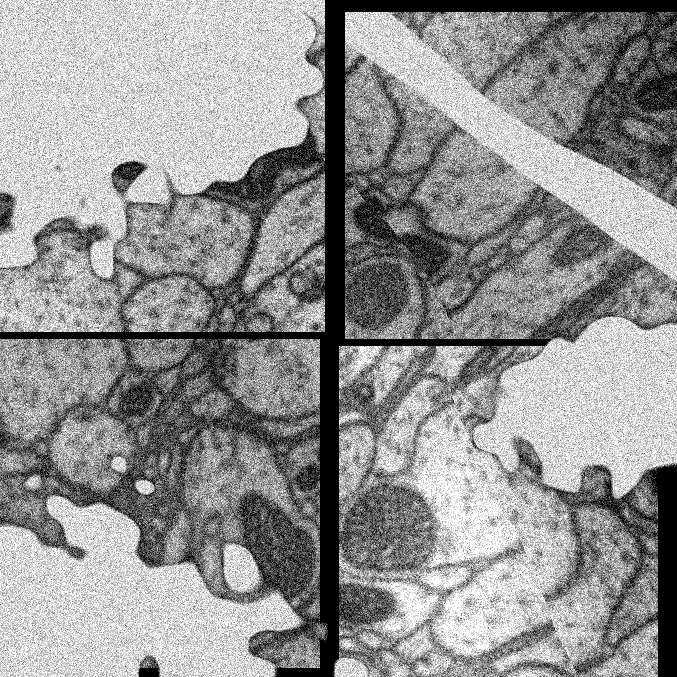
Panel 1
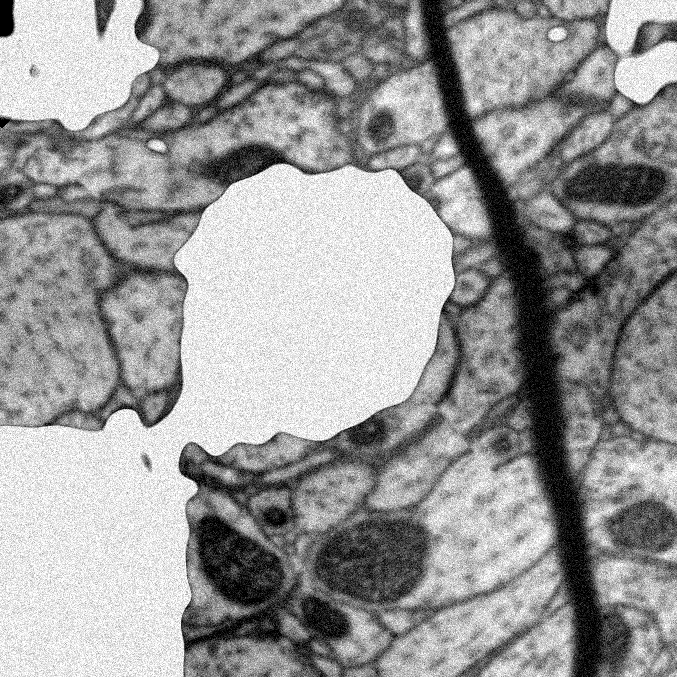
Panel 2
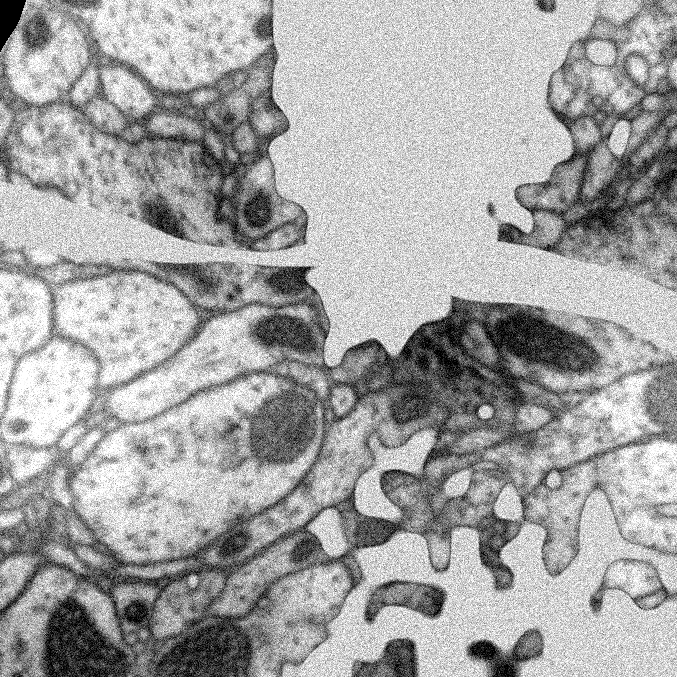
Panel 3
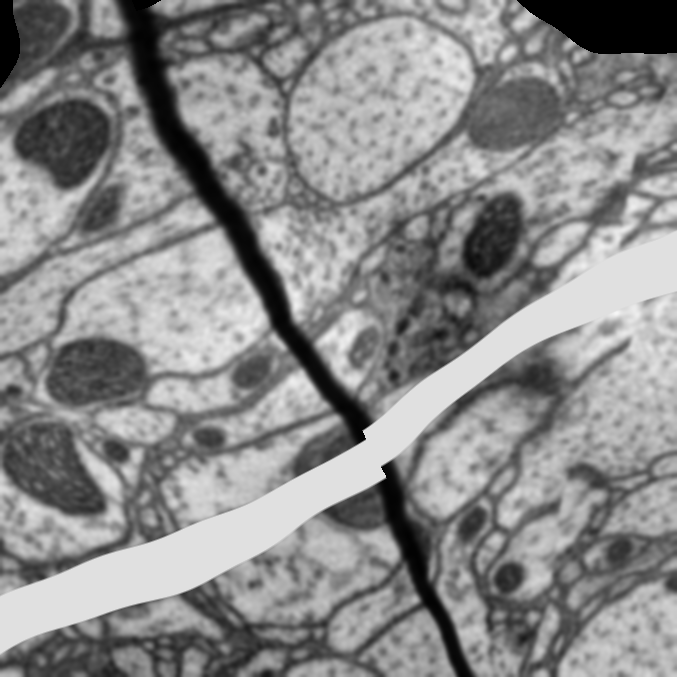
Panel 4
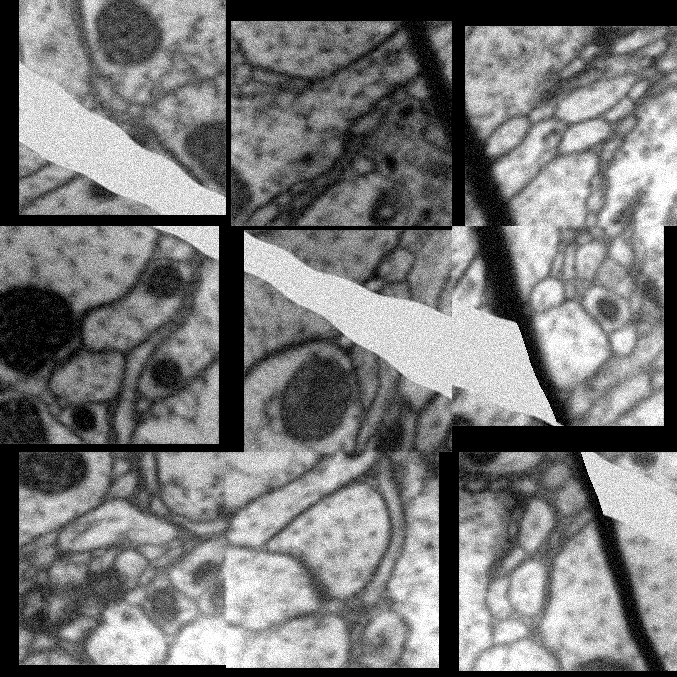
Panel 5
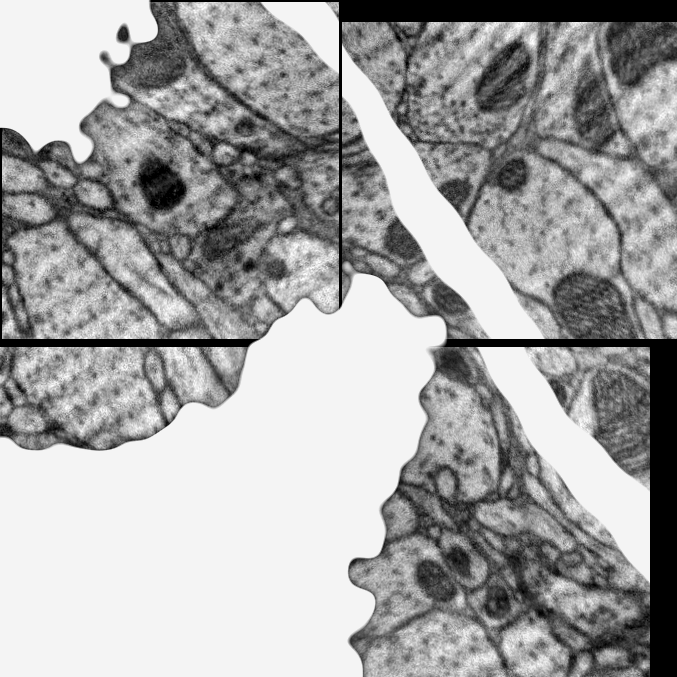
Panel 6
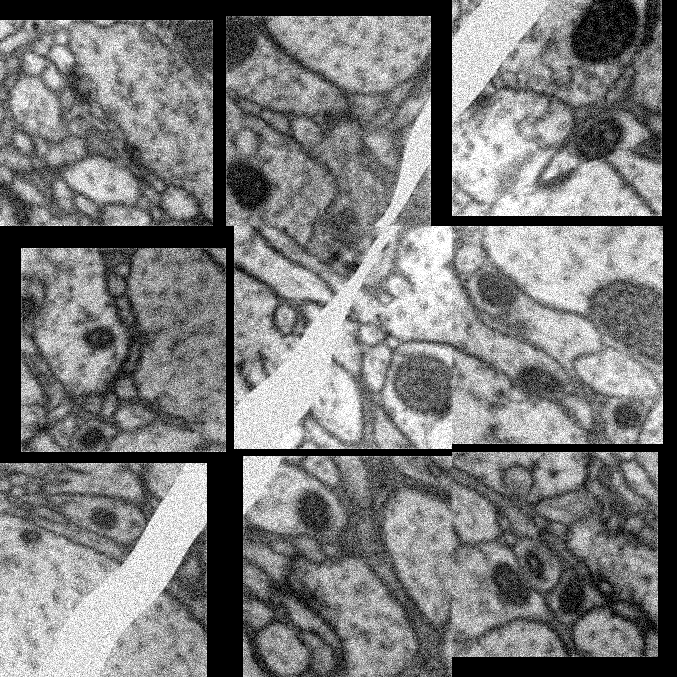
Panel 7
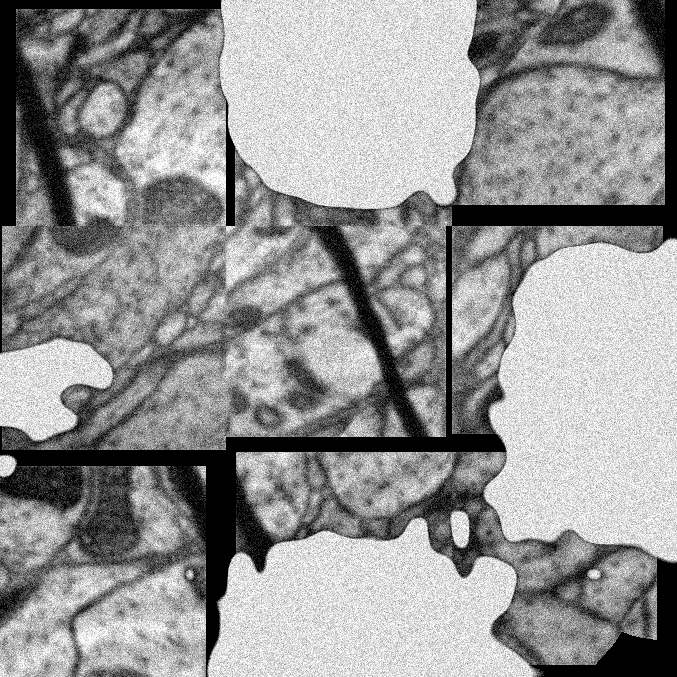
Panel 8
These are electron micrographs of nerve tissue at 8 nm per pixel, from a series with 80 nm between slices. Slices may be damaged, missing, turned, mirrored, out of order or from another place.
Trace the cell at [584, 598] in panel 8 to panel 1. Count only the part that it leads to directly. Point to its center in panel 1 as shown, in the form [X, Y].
[92, 449]

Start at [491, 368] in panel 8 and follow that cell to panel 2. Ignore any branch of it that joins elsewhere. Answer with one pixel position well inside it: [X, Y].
[398, 158]

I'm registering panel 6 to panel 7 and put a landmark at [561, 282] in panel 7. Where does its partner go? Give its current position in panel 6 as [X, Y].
[531, 271]

